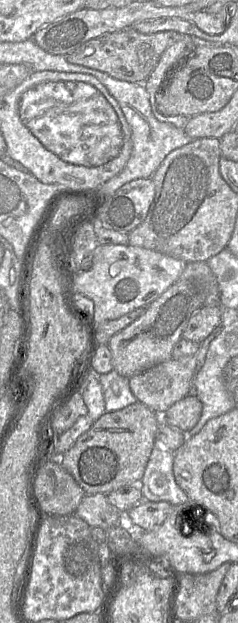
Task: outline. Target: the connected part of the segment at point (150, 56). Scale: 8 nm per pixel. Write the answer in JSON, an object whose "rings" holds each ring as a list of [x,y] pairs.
{"rings":[[[124,28],[122,30],[115,31],[112,33],[106,33],[106,34],[104,34],[98,38],[91,39],[91,40],[87,41],[86,43],[84,43],[82,46],[80,46],[78,49],[76,49],[74,52],[72,52],[68,55],[65,55],[65,57],[66,57],[67,61],[72,63],[72,64],[82,65],[82,66],[85,66],[85,67],[88,67],[91,69],[95,69],[95,70],[107,73],[108,75],[112,76],[115,79],[127,81],[127,82],[131,82],[131,83],[143,83],[144,84],[145,81],[147,80],[147,78],[149,77],[149,75],[151,74],[151,72],[156,67],[157,63],[159,62],[159,59],[160,59],[161,55],[163,54],[163,52],[170,45],[177,42],[178,40],[183,39],[186,36],[190,36],[190,35],[181,34],[181,33],[176,32],[176,31],[162,31],[162,32],[157,32],[157,33],[153,33],[153,34],[143,34],[143,33],[138,32],[134,28]]]}

